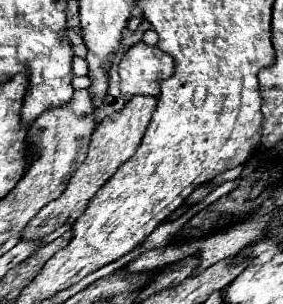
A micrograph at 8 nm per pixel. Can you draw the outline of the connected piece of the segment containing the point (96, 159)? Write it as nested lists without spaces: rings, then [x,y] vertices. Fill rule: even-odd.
[[[132,97],[122,111],[106,117],[96,131],[92,133],[92,141],[88,145],[88,157],[86,161],[76,169],[72,179],[66,185],[66,191],[52,203],[48,203],[22,231],[22,237],[26,241],[36,241],[38,237],[46,237],[64,223],[74,223],[86,209],[88,201],[96,195],[96,191],[116,173],[116,169],[126,163],[128,157],[132,157],[146,133],[146,127],[150,123],[150,117],[156,109],[158,99],[156,97]]]

